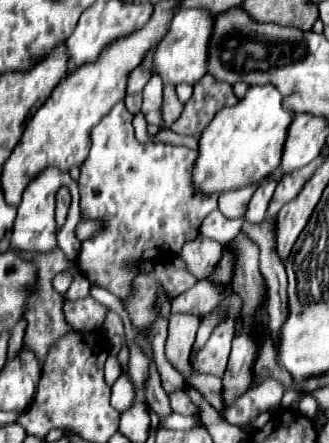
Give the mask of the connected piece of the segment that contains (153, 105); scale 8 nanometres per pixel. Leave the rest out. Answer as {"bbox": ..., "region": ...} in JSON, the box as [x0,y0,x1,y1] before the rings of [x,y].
{"bbox":[141,74,163,126],"region":[[[153,74],[147,86],[143,88],[141,112],[149,124],[157,124],[157,126],[161,126],[161,90],[163,90],[163,84],[157,74]]]}

